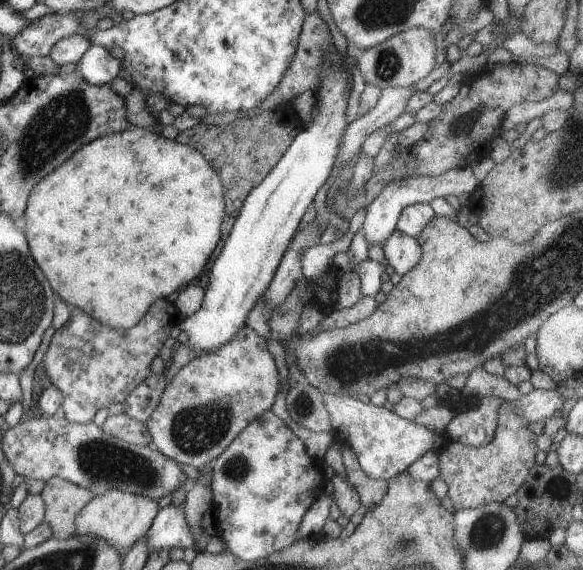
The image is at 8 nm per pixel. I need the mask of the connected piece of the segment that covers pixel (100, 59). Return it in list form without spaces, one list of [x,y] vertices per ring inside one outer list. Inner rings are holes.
[[[92,44],[80,58],[76,72],[94,85],[109,84],[118,75],[124,75],[123,63],[104,46]]]

